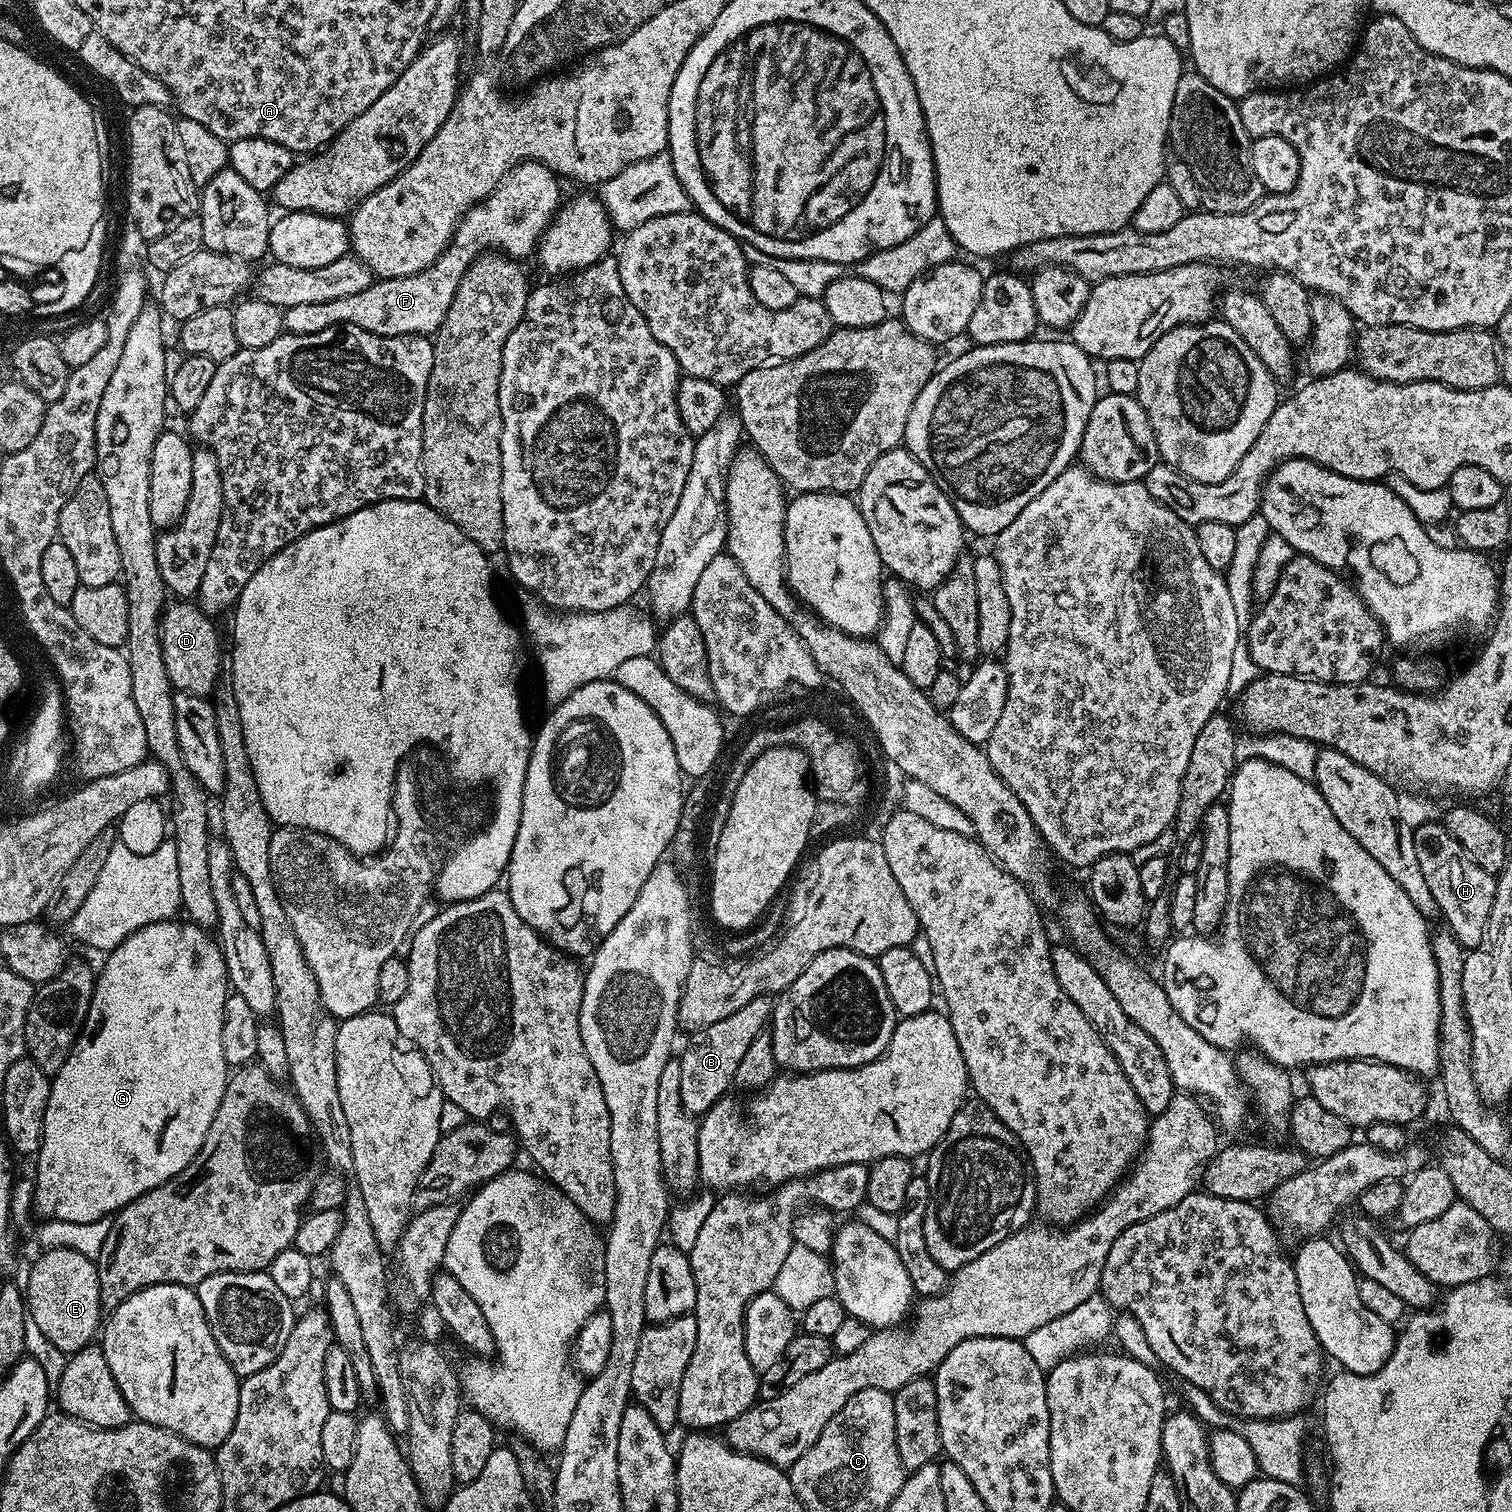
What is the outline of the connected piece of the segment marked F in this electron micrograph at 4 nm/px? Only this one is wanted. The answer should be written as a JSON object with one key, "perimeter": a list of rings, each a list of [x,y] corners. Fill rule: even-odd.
{"perimeter":[[[521,160],[505,179],[499,193],[500,204],[504,207],[500,220],[492,217],[488,206],[473,208],[456,228],[444,253],[426,270],[406,278],[373,279],[362,294],[350,294],[350,298],[334,298],[334,302],[313,302],[307,306],[285,308],[284,332],[318,334],[318,330],[333,328],[336,324],[353,324],[379,336],[435,334],[446,318],[446,310],[450,310],[450,302],[454,302],[462,274],[466,274],[477,256],[491,249],[488,248],[491,244],[496,247],[493,249],[503,250],[512,258],[520,258],[520,255],[531,257],[535,253],[541,236],[562,203],[559,183],[561,181],[556,173],[540,161]]]}

